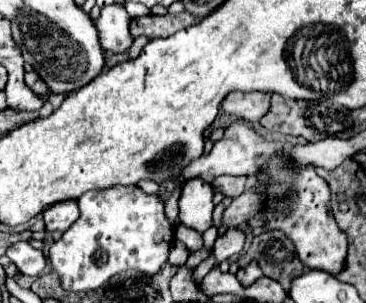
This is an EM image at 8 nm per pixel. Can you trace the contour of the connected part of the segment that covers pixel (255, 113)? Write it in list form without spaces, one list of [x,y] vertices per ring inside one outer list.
[[[234,91],[222,101],[222,111],[246,123],[256,123],[266,115],[266,111],[270,111],[270,93]]]

